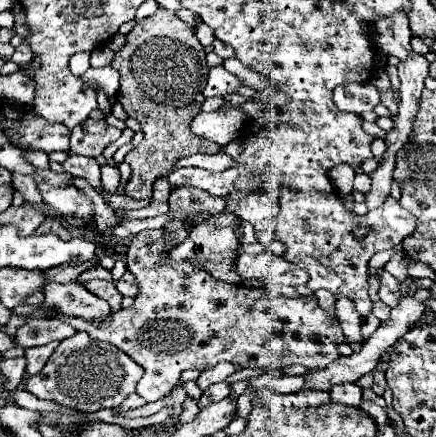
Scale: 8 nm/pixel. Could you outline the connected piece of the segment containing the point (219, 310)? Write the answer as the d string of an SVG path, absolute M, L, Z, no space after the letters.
M163 229L141 231L141 233L137 233L137 235L133 237L133 241L131 241L131 247L129 247L129 251L127 251L127 269L137 277L137 283L139 283L139 295L135 297L135 303L133 303L131 309L121 309L121 311L117 311L117 313L111 313L111 319L107 319L107 321L103 321L103 323L85 323L85 321L79 319L79 317L59 315L59 313L55 313L53 309L47 309L47 311L45 311L43 307L39 307L33 315L25 315L25 319L33 319L33 317L39 317L39 319L43 319L43 317L57 317L57 319L63 319L63 321L69 323L75 331L85 331L87 335L91 335L91 339L111 343L111 345L115 345L117 349L121 349L123 353L127 353L133 361L137 361L137 363L145 369L145 375L143 375L143 379L141 379L139 385L137 385L137 393L139 393L145 401L157 401L157 399L165 397L165 395L175 387L175 383L179 381L181 371L185 371L185 369L205 371L205 369L215 367L219 361L237 363L237 365L243 367L243 369L245 369L245 367L261 367L261 369L269 369L269 367L271 367L271 369L283 369L283 367L295 365L295 363L305 365L305 367L309 369L323 369L328 363L338 359L340 355L338 350L339 343L345 341L343 331L341 331L341 325L335 323L335 321L329 321L327 315L325 315L325 311L317 305L317 301L315 301L313 297L295 297L295 299L289 299L289 297L263 297L263 295L265 295L263 289L249 289L249 287L245 287L245 285L229 285L229 283L225 283L225 281L217 281L217 279L213 279L209 273L205 273L205 271L201 271L199 267L189 265L189 263L169 263L169 265L159 265L159 267L157 267L161 255L169 249L167 235L163 235L163 233L165 233Z

